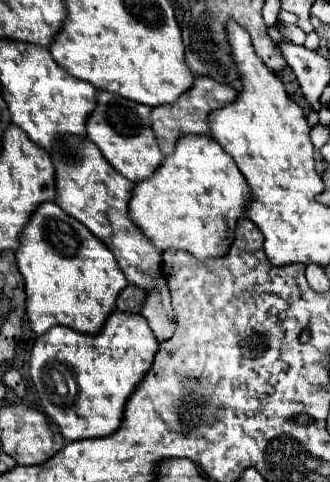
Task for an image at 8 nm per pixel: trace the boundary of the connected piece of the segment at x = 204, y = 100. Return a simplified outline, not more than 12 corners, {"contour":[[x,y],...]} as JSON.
{"contour":[[209,77],[177,103],[151,111],[161,151],[183,135],[207,135],[207,115],[233,103],[237,91]]}

